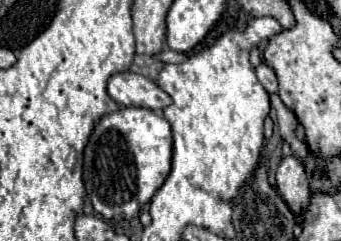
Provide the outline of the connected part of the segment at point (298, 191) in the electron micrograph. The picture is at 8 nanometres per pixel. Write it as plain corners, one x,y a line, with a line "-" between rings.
293,155
285,157
279,163
275,181
277,181
279,195
285,199
285,203
289,205
289,209
295,215
303,213
305,207
309,207
311,191
309,191
309,183
307,183
307,173

